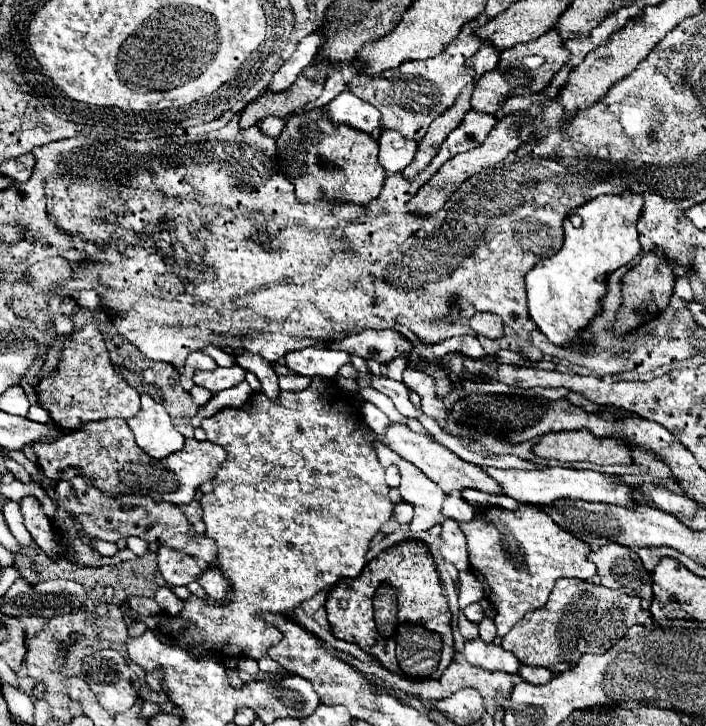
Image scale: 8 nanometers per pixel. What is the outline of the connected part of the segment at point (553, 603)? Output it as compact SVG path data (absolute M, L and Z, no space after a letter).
M561 578L549 594L547 604L535 612L527 612L509 630L509 634L503 636L501 646L513 652L523 664L545 666L559 674L565 672L581 654L603 654L615 646L627 630L637 624L639 610L639 596L627 596L587 580Z

